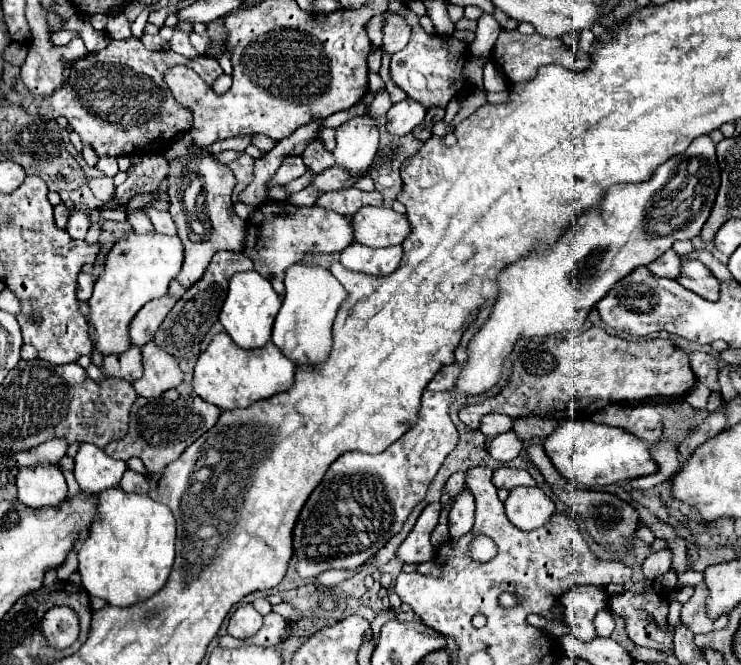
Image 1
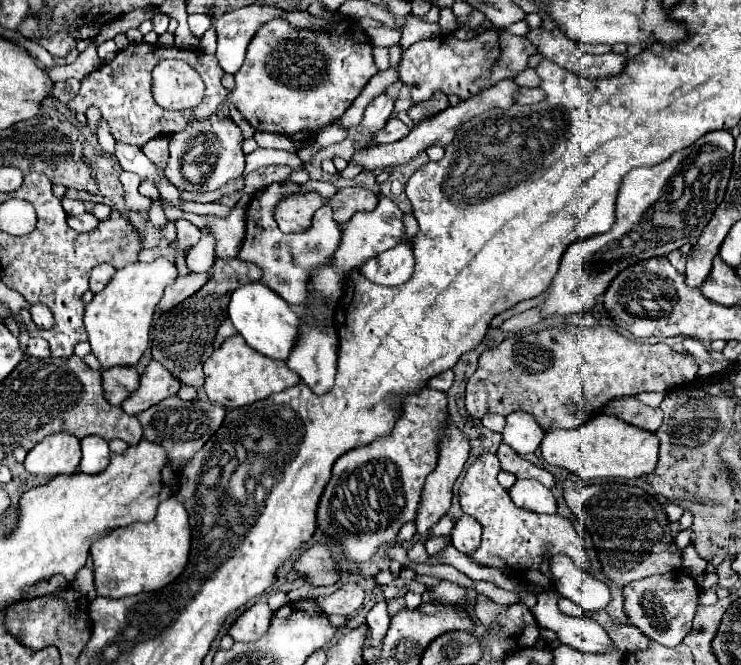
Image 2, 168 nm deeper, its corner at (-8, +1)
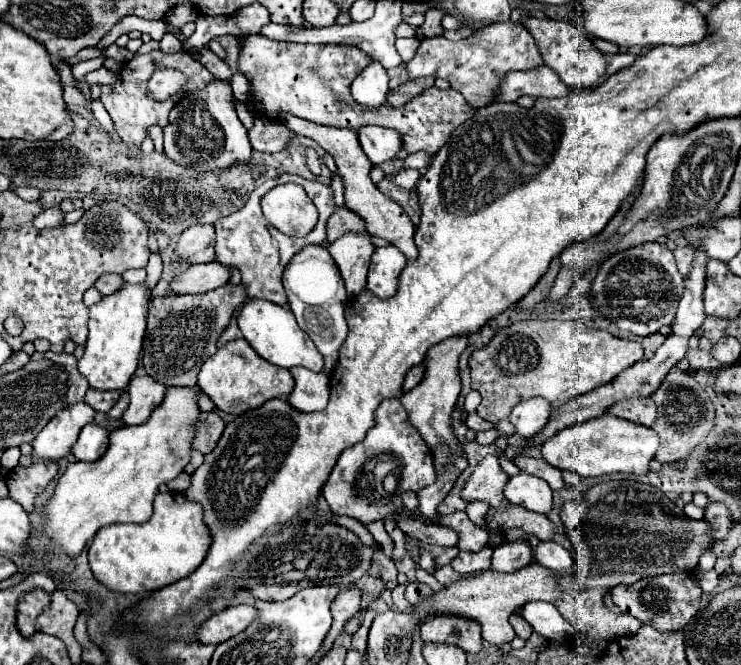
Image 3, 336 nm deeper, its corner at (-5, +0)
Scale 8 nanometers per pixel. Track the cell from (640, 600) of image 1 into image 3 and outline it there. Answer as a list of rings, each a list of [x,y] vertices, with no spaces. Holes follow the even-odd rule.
[[[679,571],[671,575],[657,575],[651,579],[641,579],[633,585],[617,585],[611,589],[613,603],[627,615],[637,617],[641,623],[649,623],[661,631],[677,631],[685,627],[699,613],[701,587],[691,573]]]

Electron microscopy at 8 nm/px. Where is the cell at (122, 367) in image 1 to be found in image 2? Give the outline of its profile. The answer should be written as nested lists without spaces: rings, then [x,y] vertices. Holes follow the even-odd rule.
[[[114,366],[102,372],[102,382],[106,400],[120,406],[140,386],[140,374],[136,366]]]

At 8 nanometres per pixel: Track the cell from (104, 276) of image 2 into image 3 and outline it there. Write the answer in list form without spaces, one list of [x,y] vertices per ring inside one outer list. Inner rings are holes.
[[[103,275],[99,277],[99,281],[95,283],[95,287],[103,293],[103,295],[113,295],[115,291],[119,291],[119,287],[123,287],[123,277],[121,275]]]

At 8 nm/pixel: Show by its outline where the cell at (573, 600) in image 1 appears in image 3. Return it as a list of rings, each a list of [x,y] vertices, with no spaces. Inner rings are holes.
[[[541,541],[535,547],[535,563],[549,567],[551,571],[557,571],[557,573],[565,573],[565,571],[569,573],[573,569],[571,553],[555,541]]]

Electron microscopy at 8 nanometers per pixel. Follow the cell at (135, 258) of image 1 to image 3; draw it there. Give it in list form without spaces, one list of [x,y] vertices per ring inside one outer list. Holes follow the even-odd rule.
[[[125,283],[121,291],[103,297],[103,301],[89,309],[89,337],[85,355],[79,359],[79,373],[87,379],[91,389],[123,391],[129,385],[143,345],[149,299],[151,291],[145,289],[145,285]]]

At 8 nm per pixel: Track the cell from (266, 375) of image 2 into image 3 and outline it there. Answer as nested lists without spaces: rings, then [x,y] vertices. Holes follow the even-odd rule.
[[[235,339],[219,347],[217,353],[203,363],[199,371],[199,387],[205,395],[209,395],[217,409],[241,415],[243,411],[261,407],[269,399],[287,399],[293,391],[293,375],[287,369],[279,369],[259,357],[245,339]]]

